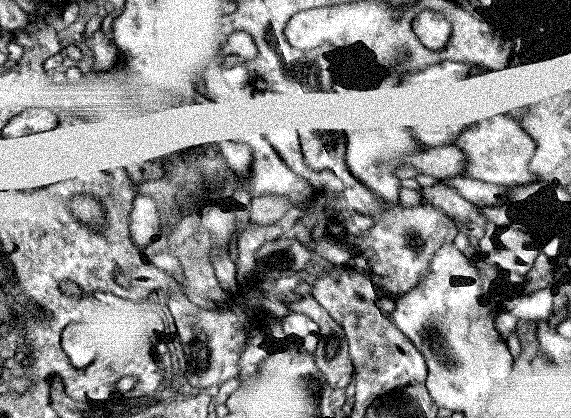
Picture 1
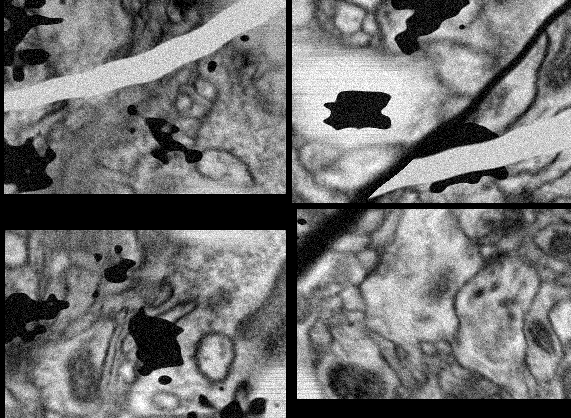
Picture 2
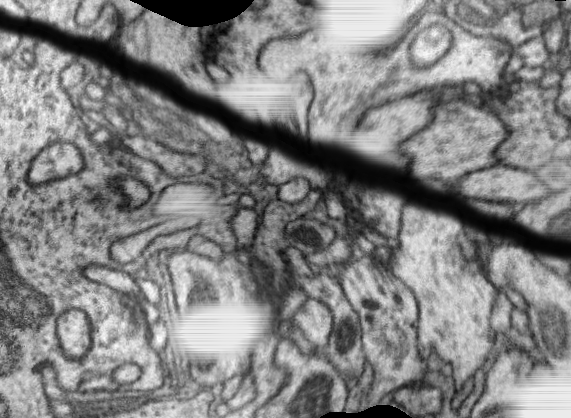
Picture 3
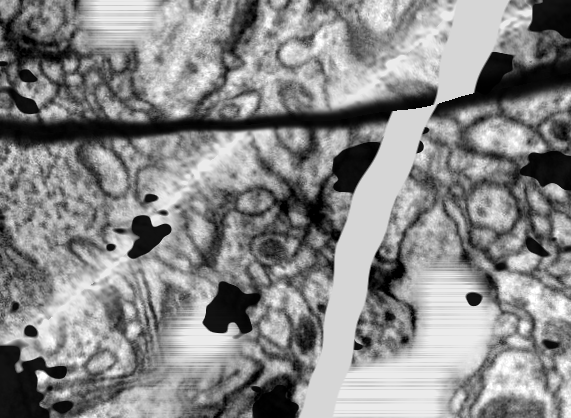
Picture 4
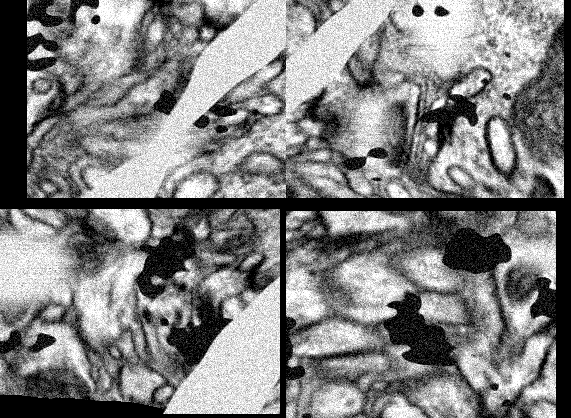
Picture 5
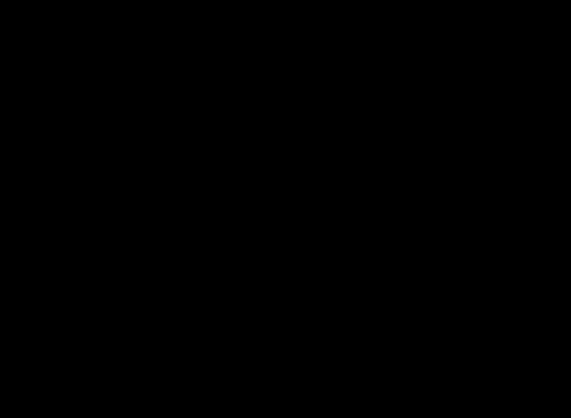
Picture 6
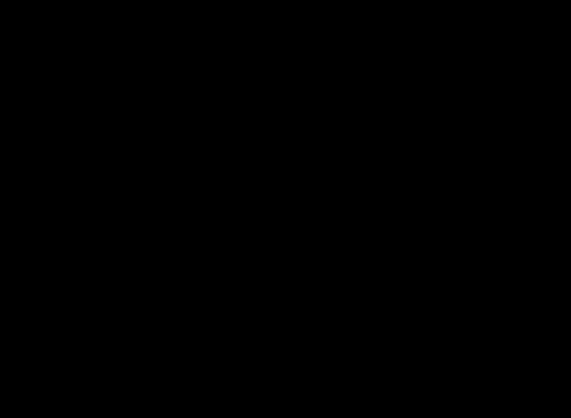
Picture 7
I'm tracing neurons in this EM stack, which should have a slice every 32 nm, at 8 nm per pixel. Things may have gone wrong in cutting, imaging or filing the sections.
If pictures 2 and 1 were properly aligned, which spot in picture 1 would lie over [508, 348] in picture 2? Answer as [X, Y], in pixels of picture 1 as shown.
[366, 358]

